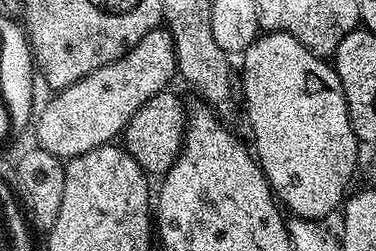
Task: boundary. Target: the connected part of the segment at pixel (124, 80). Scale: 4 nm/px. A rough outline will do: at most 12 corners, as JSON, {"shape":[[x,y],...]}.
{"shape":[[172,35],[55,92],[35,142],[65,161],[111,144],[177,75]]}

